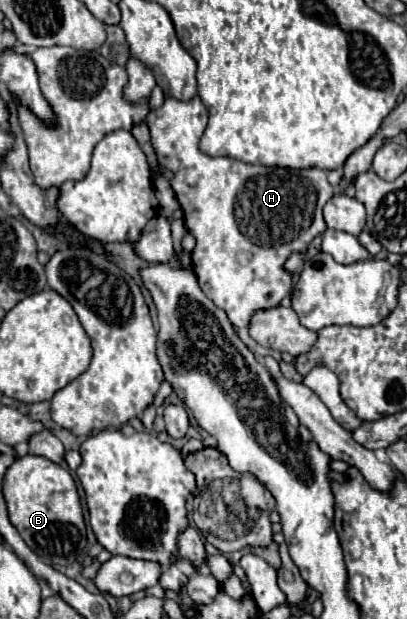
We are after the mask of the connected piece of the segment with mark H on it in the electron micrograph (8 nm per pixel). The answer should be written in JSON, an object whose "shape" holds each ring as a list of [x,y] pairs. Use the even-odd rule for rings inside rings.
{"shape":[[[171,95],[165,97],[165,103],[151,111],[147,115],[147,127],[151,131],[151,145],[157,153],[157,159],[159,159],[159,165],[165,167],[165,169],[171,169],[173,171],[173,179],[171,179],[171,187],[177,195],[177,201],[185,213],[185,227],[187,231],[197,239],[197,245],[191,253],[191,261],[193,261],[193,271],[197,273],[197,279],[199,279],[199,285],[203,289],[203,293],[217,305],[221,307],[229,321],[237,327],[249,327],[249,319],[253,319],[253,311],[267,311],[269,307],[277,307],[281,303],[281,299],[285,299],[287,295],[291,295],[293,291],[293,275],[289,275],[289,271],[285,271],[285,259],[289,259],[289,255],[293,255],[293,251],[301,251],[301,253],[307,253],[307,247],[309,243],[325,231],[325,221],[323,221],[323,205],[333,197],[333,189],[327,181],[327,173],[323,169],[281,169],[281,167],[265,167],[265,165],[249,165],[249,163],[243,163],[243,161],[235,161],[235,159],[229,159],[229,157],[209,157],[205,153],[201,153],[199,149],[199,139],[207,127],[207,109],[203,105],[203,101],[195,95],[193,99],[189,101],[181,101],[181,99],[175,99]]]}

